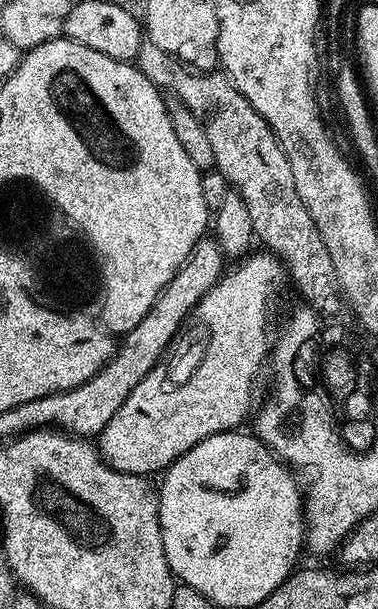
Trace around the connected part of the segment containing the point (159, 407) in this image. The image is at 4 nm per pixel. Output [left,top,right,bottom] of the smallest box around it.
[99,252,287,476]

